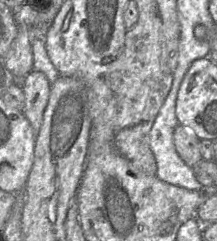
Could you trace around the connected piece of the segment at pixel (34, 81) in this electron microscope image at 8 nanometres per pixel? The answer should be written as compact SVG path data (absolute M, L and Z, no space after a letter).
M32 70L21 79L20 86L25 95L23 114L37 134L42 125L44 110L48 104L51 84L43 72Z

